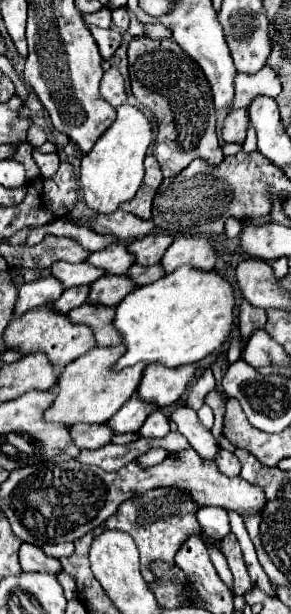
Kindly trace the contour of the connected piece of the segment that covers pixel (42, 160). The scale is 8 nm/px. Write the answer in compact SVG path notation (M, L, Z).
M34 150L34 160L36 160L38 168L40 168L40 174L42 174L42 178L50 178L50 176L54 176L54 172L58 172L58 166L60 166L58 152L40 154L38 150Z

